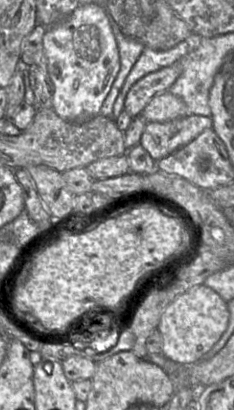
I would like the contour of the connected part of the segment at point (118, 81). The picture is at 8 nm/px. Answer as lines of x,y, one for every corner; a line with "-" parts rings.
111,17
110,23
117,41
120,70
99,113
99,115
108,118
112,118
113,106
122,89
124,81
145,48
141,42
124,36

